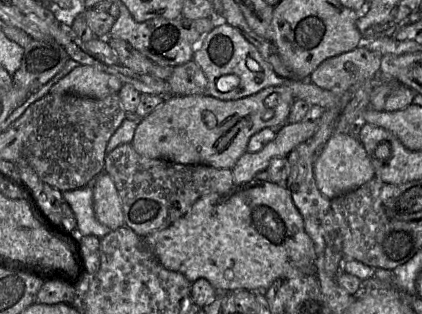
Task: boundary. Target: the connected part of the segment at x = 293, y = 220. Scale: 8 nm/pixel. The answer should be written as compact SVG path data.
M255 180L243 186L234 186L225 194L204 195L184 216L168 227L142 238L163 267L183 274L191 283L205 279L218 292L264 292L277 279L314 274L315 251L304 230L302 216L295 207L290 192L285 187L268 181Z

